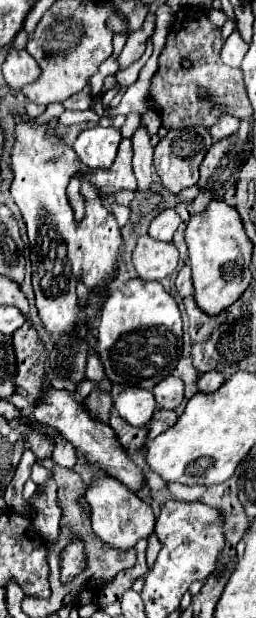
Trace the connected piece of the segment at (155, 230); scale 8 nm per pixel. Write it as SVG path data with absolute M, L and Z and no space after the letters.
M162 209L152 219L148 235L158 239L158 241L172 241L172 235L178 229L178 223L180 223L180 217L178 217L178 213L174 209Z

